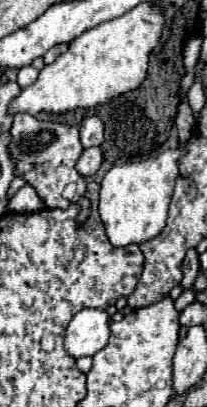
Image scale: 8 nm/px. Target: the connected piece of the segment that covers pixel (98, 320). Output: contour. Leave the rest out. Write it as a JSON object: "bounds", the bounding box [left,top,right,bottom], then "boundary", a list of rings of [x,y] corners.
{"bounds":[65,310,109,358],"boundary":[[[103,310],[77,312],[65,330],[65,350],[73,358],[97,354],[109,340],[109,322],[109,314]]]}

